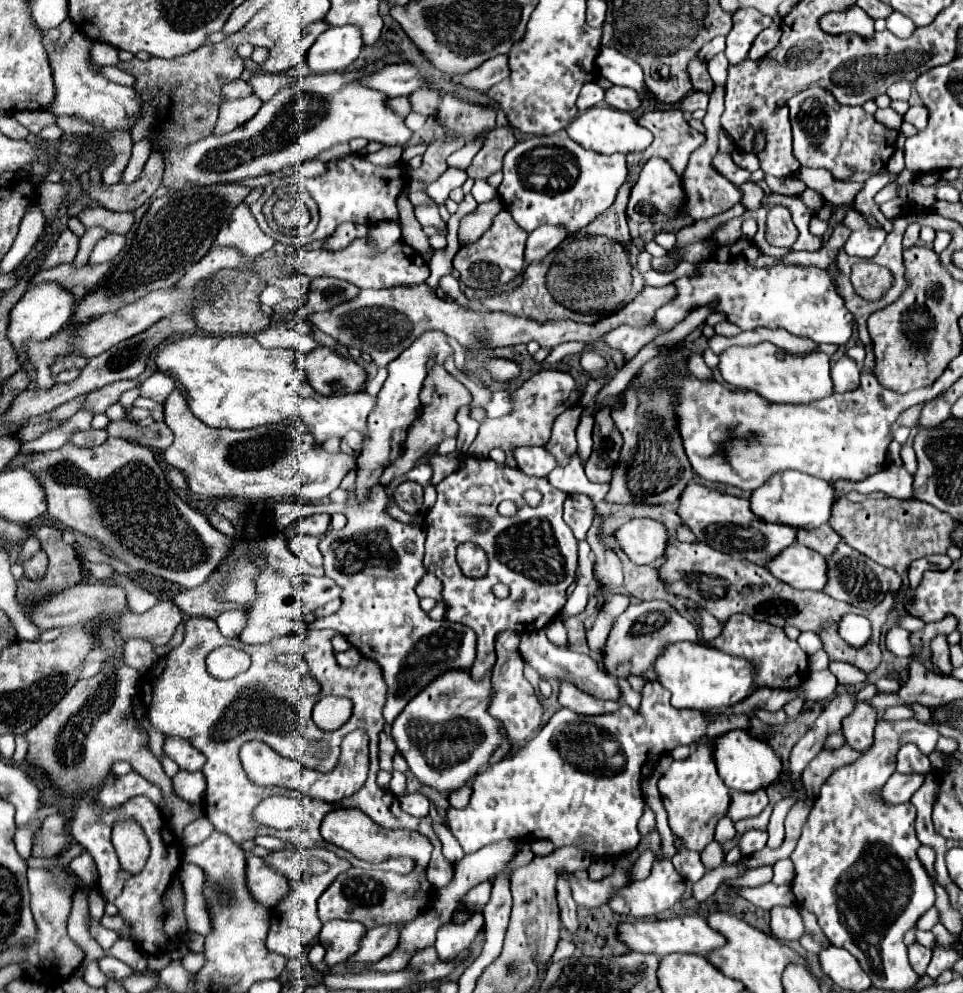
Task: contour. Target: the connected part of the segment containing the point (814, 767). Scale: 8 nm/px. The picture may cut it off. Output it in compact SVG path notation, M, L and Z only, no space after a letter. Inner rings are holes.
M842 746L840 750L821 751L802 772L802 781L806 784L808 800L818 797L822 782L832 774L832 770L856 762L862 754L864 752L858 752L850 746Z

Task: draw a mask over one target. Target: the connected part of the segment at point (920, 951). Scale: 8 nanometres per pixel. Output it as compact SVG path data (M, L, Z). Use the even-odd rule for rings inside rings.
M914 942L910 948L908 948L908 958L910 958L910 964L912 964L912 970L918 974L918 976L924 976L926 974L926 968L930 964L930 958L932 958L932 950L924 948L922 944Z

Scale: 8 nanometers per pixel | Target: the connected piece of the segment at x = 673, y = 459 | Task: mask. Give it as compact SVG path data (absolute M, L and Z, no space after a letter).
M626 388L624 404L612 412L612 420L624 438L618 464L614 466L606 502L662 506L678 500L682 488L692 480L692 468L682 452L682 442L674 428L672 400L666 392L634 392Z

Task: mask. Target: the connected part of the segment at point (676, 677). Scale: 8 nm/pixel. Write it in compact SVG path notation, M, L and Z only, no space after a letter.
M702 642L668 644L664 652L656 658L654 672L656 680L672 694L674 708L690 708L700 712L734 706L742 702L754 686L752 666L746 660L728 656Z

